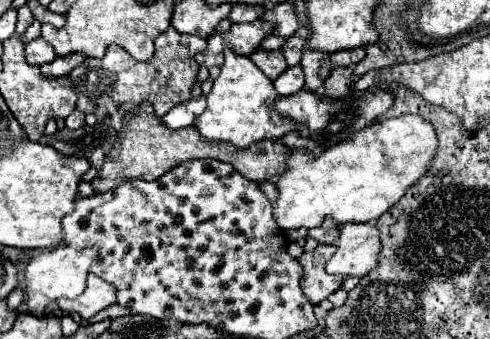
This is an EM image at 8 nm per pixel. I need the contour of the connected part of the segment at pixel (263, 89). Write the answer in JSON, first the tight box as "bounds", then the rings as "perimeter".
{"bounds":[195,49,301,149],"perimeter":[[[225,49],[225,63],[221,67],[221,75],[215,79],[211,93],[207,95],[207,109],[197,119],[195,127],[207,139],[229,141],[239,149],[249,147],[255,141],[263,139],[281,139],[289,131],[301,129],[293,119],[279,115],[275,111],[277,91],[273,89],[273,81],[251,63],[249,57],[237,55],[231,49]]]}

